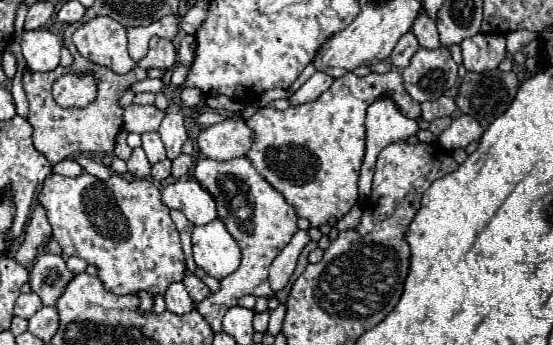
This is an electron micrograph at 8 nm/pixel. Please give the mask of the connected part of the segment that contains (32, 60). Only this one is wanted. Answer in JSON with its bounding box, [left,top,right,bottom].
[20,29,62,71]

